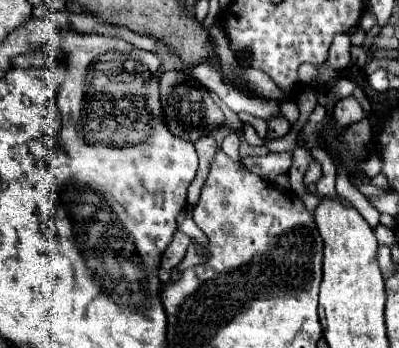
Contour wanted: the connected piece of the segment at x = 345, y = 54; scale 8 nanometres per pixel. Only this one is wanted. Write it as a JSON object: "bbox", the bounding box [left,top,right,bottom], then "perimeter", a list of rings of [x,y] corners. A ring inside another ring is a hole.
{"bbox":[327,35,351,69],"perimeter":[[[337,35],[333,39],[327,65],[333,69],[345,69],[347,65],[351,65],[351,39],[349,39],[349,35]]]}

